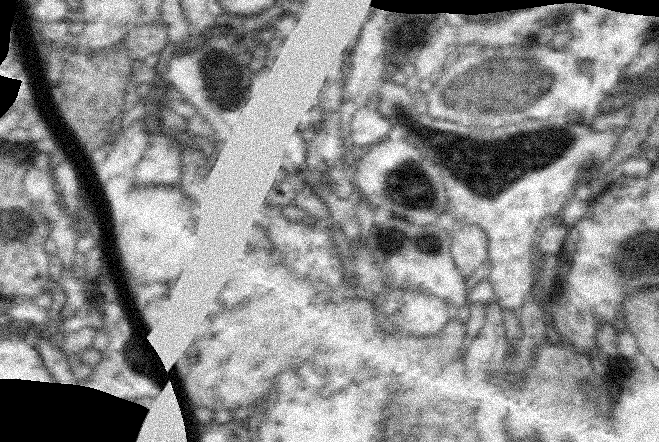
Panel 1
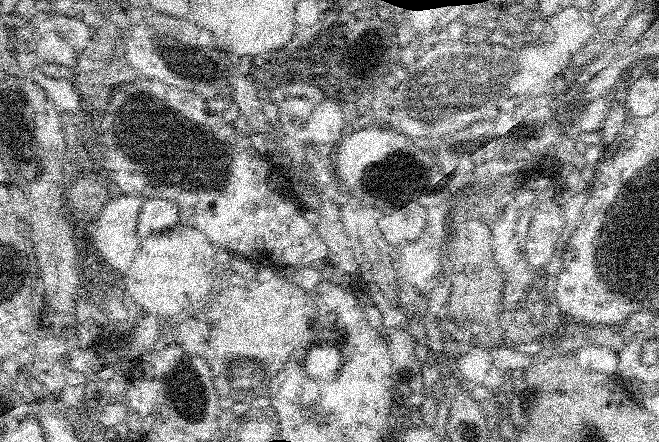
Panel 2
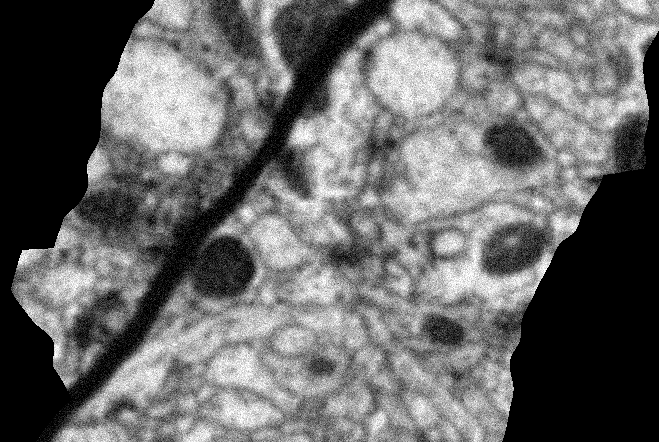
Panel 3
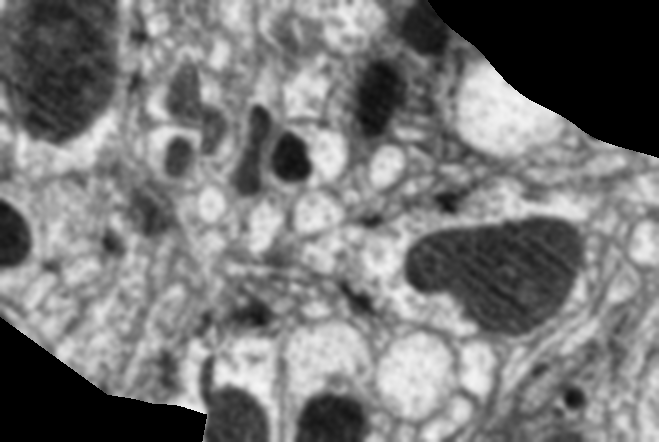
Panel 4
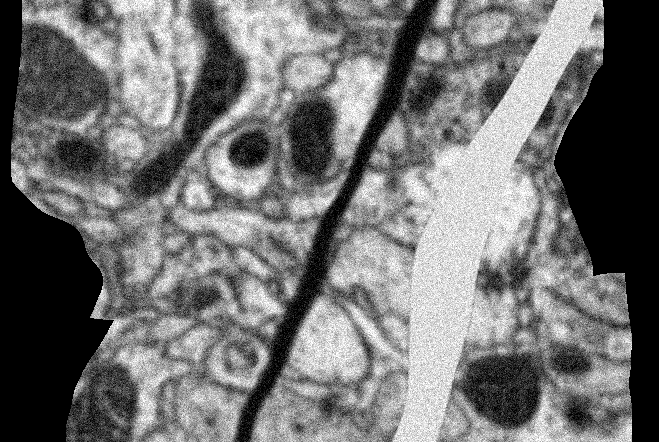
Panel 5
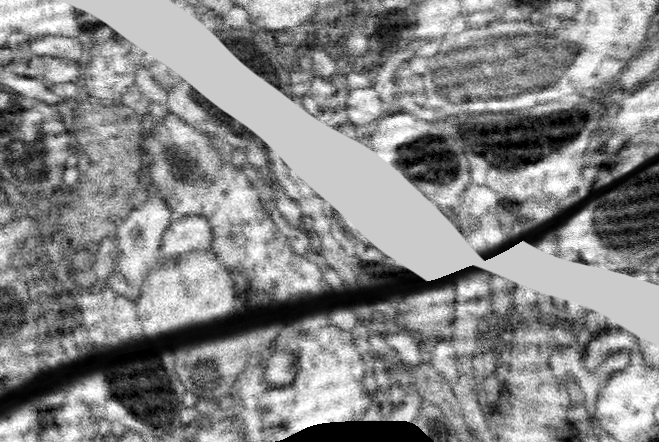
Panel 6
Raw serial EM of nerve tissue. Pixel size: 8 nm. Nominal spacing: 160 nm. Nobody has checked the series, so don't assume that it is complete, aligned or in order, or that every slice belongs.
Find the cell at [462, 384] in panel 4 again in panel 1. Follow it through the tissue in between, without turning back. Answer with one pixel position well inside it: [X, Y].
[160, 166]

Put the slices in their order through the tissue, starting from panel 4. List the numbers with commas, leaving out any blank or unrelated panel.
4, 3, 2, 6, 1, 5

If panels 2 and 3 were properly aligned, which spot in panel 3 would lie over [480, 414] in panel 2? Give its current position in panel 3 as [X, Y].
[455, 407]

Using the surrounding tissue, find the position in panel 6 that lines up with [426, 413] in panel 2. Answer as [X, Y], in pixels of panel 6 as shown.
[400, 411]

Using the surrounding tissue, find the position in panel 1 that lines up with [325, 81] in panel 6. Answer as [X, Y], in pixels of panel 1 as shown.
[326, 97]

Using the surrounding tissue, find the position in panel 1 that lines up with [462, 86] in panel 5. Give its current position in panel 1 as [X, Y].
[460, 441]

